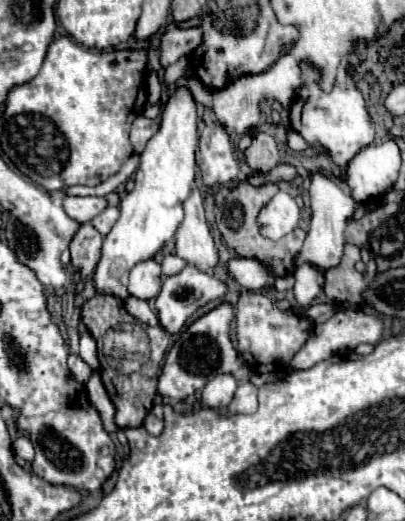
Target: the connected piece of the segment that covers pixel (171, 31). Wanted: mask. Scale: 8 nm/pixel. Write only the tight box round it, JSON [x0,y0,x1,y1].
[160,21,202,67]

